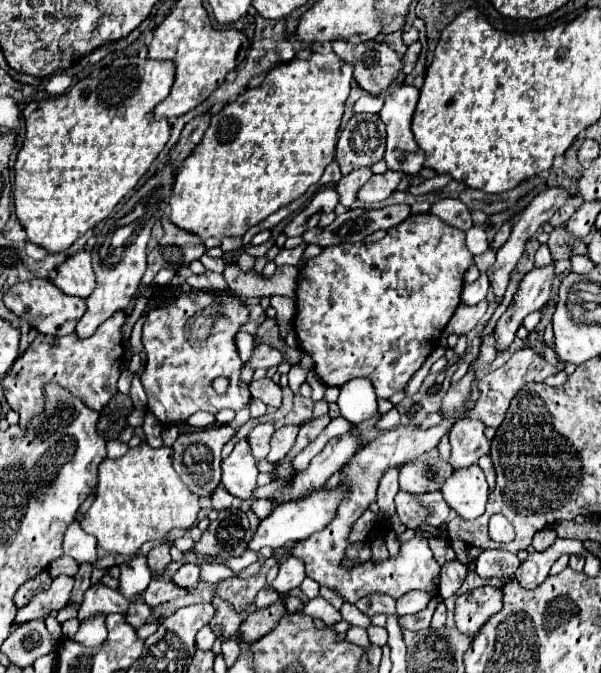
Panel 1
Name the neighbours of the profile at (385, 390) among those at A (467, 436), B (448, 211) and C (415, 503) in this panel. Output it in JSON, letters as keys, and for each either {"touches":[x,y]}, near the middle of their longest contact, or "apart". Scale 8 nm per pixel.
{"A":"apart","B":{"touches":[447,223]},"C":"apart"}

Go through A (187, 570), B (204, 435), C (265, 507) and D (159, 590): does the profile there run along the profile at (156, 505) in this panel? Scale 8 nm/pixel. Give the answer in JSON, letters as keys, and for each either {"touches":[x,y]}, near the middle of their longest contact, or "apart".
{"A":"apart","B":{"touches":[180,476]},"C":"apart","D":"apart"}

